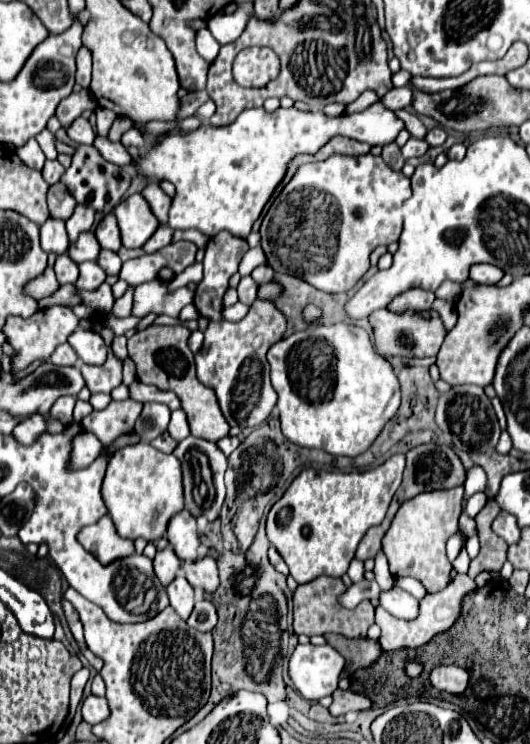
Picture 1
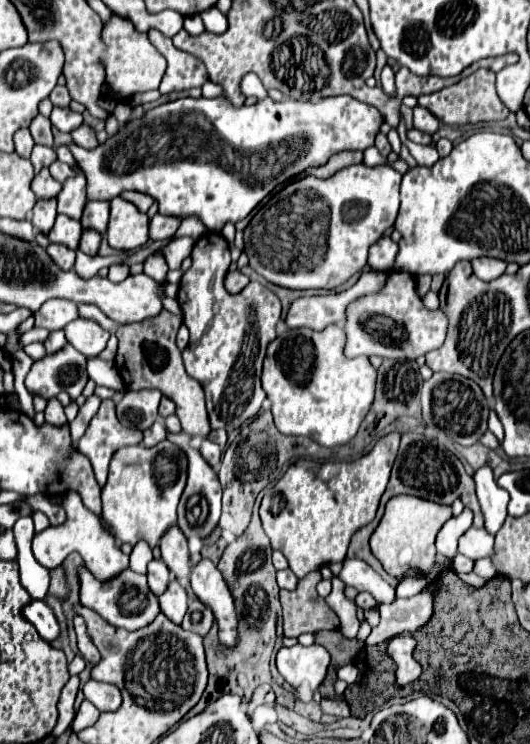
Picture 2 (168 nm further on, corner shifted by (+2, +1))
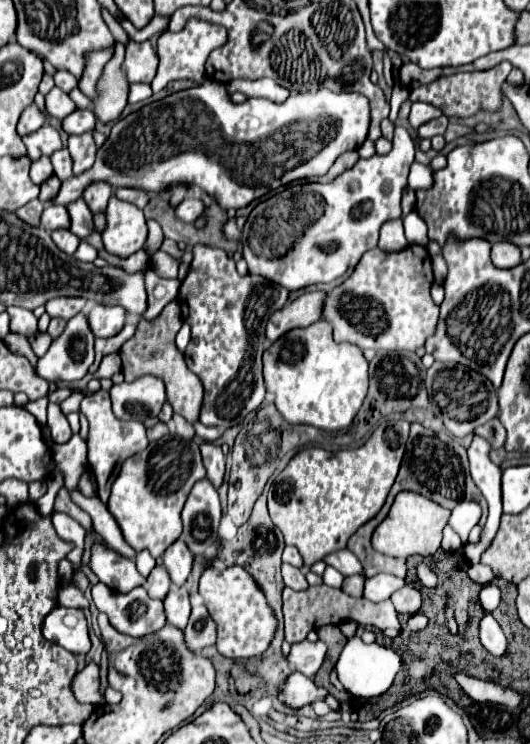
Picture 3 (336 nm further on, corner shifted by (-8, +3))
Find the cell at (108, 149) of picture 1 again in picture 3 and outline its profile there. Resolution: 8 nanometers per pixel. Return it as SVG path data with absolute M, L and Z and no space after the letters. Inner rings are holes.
M75 109L71 115L67 115L67 119L61 121L63 131L65 133L73 133L73 135L81 135L85 131L93 131L95 129L95 117L89 109Z

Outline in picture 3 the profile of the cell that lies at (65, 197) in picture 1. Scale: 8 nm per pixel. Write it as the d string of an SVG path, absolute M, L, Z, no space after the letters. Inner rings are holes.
M43 155L43 159L31 161L31 181L33 181L35 185L41 185L43 181L47 181L51 173L53 173L53 167L51 167L49 157Z

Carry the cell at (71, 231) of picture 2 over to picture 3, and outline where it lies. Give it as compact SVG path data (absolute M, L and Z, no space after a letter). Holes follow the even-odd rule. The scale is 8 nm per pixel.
M49 205L43 209L41 213L41 223L39 223L45 231L55 231L59 227L69 227L69 215L67 209L63 205Z

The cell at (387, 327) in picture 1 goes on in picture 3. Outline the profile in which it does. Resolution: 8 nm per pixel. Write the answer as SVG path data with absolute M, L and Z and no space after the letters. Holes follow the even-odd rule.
M407 245L397 253L385 253L375 247L363 255L355 271L341 285L327 291L323 319L333 325L337 343L347 341L359 349L415 351L433 335L439 319L439 307L429 295L431 285L431 257L423 245Z

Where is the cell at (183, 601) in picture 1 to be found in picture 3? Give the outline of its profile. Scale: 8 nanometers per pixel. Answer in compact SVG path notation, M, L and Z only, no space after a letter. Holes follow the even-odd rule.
M171 587L171 591L167 593L167 597L163 599L165 603L165 615L167 615L167 623L179 629L185 629L187 621L189 621L189 593L185 587Z

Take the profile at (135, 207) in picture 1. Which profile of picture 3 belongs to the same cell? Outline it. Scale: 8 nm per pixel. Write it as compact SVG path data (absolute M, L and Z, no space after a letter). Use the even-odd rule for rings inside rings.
M111 197L107 203L107 229L101 233L105 251L117 257L129 257L143 249L147 225L143 211L127 201Z

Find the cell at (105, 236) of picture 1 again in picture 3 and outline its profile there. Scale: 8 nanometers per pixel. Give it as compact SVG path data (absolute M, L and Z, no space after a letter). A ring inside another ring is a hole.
M95 181L83 191L83 201L87 203L87 207L91 211L101 211L103 213L107 209L107 201L109 201L111 195L113 195L113 187L109 183Z

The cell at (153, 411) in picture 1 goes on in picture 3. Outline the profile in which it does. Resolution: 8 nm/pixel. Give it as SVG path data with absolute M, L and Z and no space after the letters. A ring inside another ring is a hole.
M139 377L131 383L123 381L109 389L117 419L151 421L159 415L165 403L165 385L159 377Z

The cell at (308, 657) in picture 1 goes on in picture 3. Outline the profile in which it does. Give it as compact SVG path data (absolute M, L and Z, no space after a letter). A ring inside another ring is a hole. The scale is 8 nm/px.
M303 639L303 641L291 645L291 653L289 653L287 661L289 661L291 669L295 669L307 677L313 677L319 671L325 655L327 655L327 647L323 641L311 643L311 641Z

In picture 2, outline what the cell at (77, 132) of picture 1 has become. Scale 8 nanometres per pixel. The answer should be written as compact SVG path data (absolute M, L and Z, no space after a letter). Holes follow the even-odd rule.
M59 107L53 109L49 119L63 133L71 133L73 129L77 129L77 125L83 123L83 115L81 113L75 113L71 109L59 109Z

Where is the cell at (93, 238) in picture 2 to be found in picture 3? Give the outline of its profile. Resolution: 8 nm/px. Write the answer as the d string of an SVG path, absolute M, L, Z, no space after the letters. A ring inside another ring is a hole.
M77 199L73 203L67 205L67 213L71 215L71 231L77 237L87 237L89 233L93 233L93 221L91 221L91 211L89 207L83 203L83 199Z

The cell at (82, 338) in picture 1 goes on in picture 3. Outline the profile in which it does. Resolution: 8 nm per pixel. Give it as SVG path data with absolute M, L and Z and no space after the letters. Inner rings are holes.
M93 305L89 309L89 325L95 337L113 337L125 325L125 311L115 305Z

